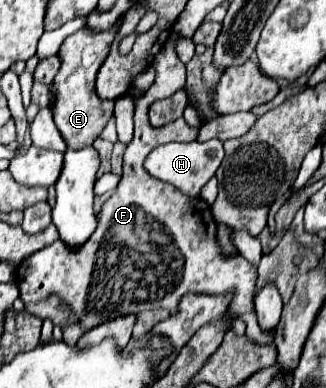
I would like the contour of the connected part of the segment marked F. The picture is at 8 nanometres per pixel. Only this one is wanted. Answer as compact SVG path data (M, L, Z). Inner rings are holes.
M172 39L154 58L156 81L142 99L136 99L134 137L124 153L124 173L116 193L102 205L98 213L98 227L80 247L68 247L62 239L32 253L16 267L16 283L24 303L40 303L58 295L70 311L78 317L84 331L90 331L106 321L122 315L136 315L148 309L168 309L176 315L178 303L186 293L224 295L232 293L228 315L246 323L246 337L260 345L272 345L276 331L260 329L254 313L256 267L242 255L230 259L220 257L216 247L216 223L202 199L184 199L176 187L152 177L144 169L144 161L154 147L182 141L188 143L198 137L198 131L188 127L184 119L152 127L148 121L148 107L156 99L174 95L186 85L186 67L174 51ZM108 231L108 247L104 243ZM154 233L154 241L152 241ZM108 307L108 317L106 317Z

